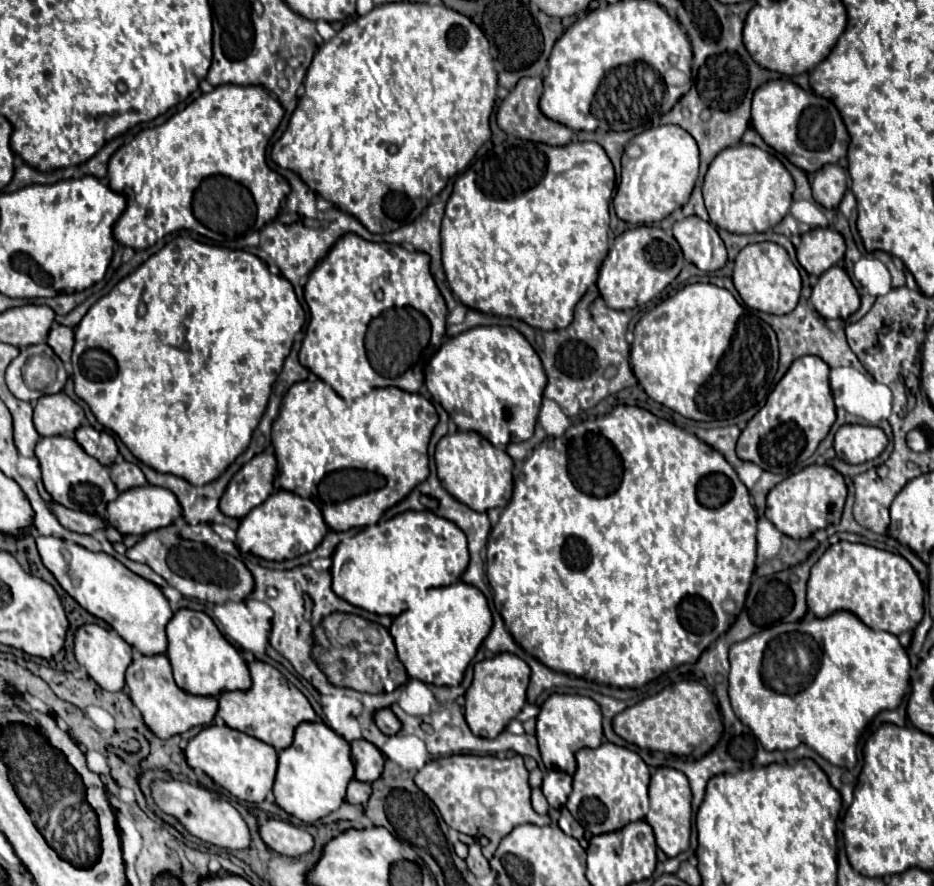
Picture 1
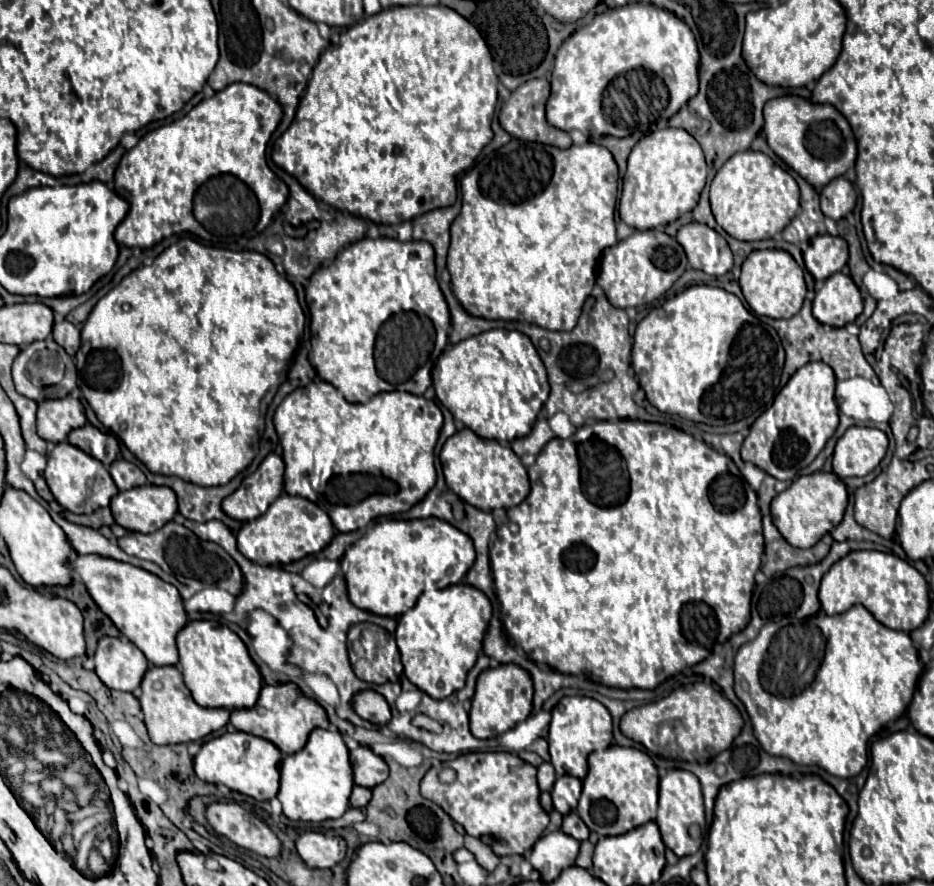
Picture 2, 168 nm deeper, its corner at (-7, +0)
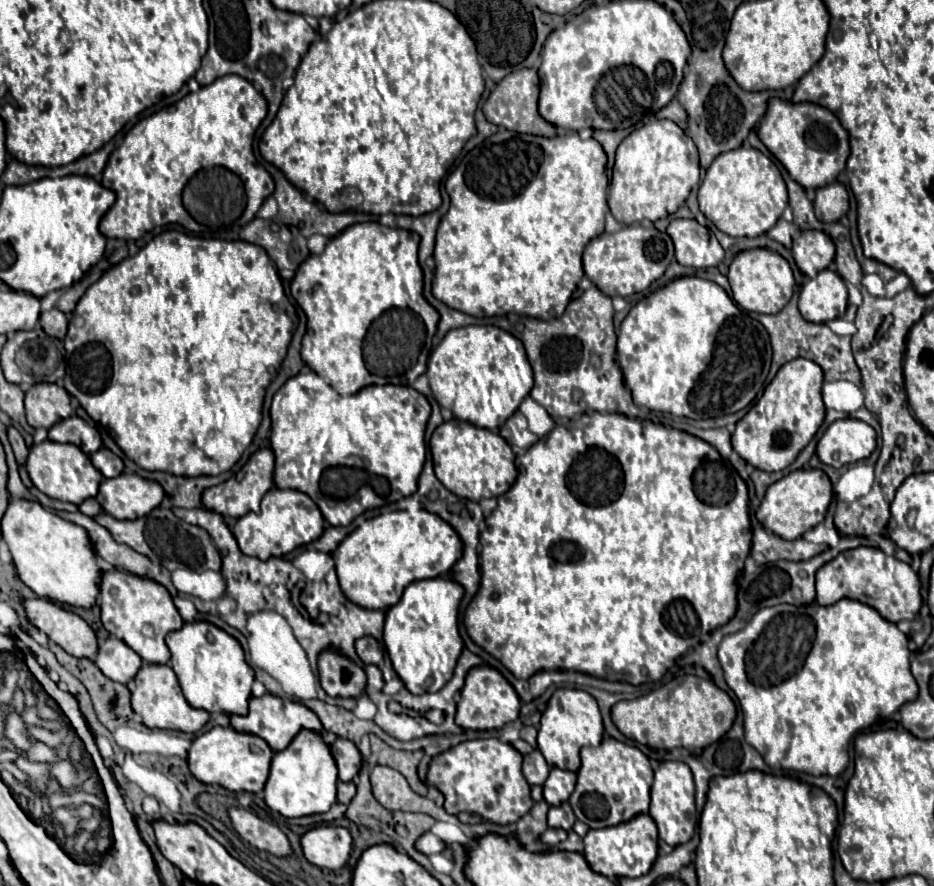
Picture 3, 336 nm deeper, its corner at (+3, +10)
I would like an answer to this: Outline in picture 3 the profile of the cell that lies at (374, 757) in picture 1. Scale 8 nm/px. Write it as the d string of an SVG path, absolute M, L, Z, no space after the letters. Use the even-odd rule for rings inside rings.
M338 738L330 746L330 750L332 750L332 756L338 766L338 778L342 782L350 782L364 766L360 750L356 748L356 744L352 740L346 740L346 738Z

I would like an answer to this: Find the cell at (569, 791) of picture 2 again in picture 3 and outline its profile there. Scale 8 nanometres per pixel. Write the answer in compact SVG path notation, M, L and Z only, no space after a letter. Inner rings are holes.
M552 768L548 780L544 782L544 800L550 806L560 806L574 792L574 786L576 786L576 774L574 772Z

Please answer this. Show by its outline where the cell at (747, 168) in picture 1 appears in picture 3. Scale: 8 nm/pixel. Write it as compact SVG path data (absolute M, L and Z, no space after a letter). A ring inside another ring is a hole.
M744 144L716 156L700 184L698 202L702 214L724 234L754 238L766 234L782 216L788 204L788 190L778 166L760 150Z

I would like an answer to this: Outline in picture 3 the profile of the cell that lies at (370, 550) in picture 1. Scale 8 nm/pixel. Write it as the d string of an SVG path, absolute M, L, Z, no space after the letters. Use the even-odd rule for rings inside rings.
M420 509L415 516L406 510L378 514L348 534L332 558L340 588L348 600L368 610L388 610L412 582L446 574L462 554L456 530L440 516Z

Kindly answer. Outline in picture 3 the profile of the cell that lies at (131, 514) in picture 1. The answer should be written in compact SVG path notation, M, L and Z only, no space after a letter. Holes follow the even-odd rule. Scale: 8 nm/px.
M120 474L112 480L102 480L96 496L102 510L118 520L138 520L160 506L162 498L164 490L160 484L136 474Z

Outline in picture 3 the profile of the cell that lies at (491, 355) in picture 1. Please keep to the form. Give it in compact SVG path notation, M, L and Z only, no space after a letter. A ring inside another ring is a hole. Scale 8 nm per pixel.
M464 326L450 330L444 336L444 340L436 346L436 350L430 354L426 376L430 380L432 394L442 408L448 408L460 420L472 422L474 426L488 430L494 430L500 424L504 424L508 416L512 416L518 410L520 402L528 396L528 392L534 386L532 368L522 342L514 338L510 332L496 326Z

